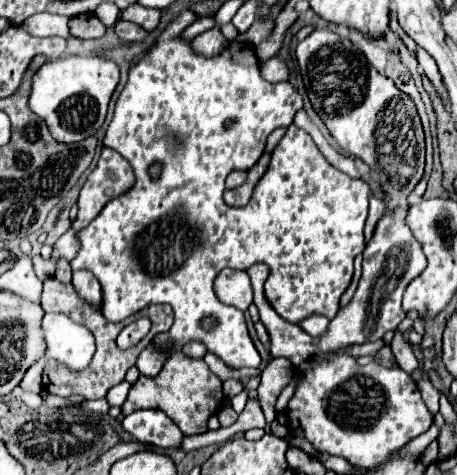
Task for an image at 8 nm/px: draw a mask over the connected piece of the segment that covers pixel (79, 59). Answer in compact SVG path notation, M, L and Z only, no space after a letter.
M65 56L45 62L33 76L29 108L47 124L51 136L59 142L79 142L93 136L107 114L111 94L119 82L115 62L99 56Z

